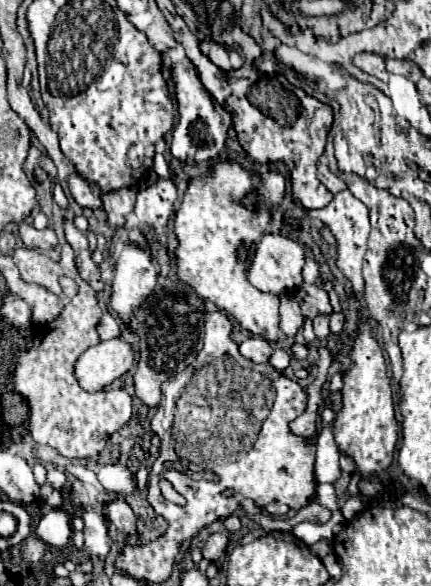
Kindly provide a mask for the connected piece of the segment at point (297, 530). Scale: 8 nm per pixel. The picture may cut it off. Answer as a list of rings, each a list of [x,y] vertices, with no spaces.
[[[328,520],[328,522],[322,522],[322,524],[316,524],[316,522],[298,522],[294,524],[292,528],[292,534],[296,538],[300,538],[302,542],[306,542],[308,546],[316,544],[318,540],[332,540],[334,534],[332,534],[332,528],[334,524]]]

